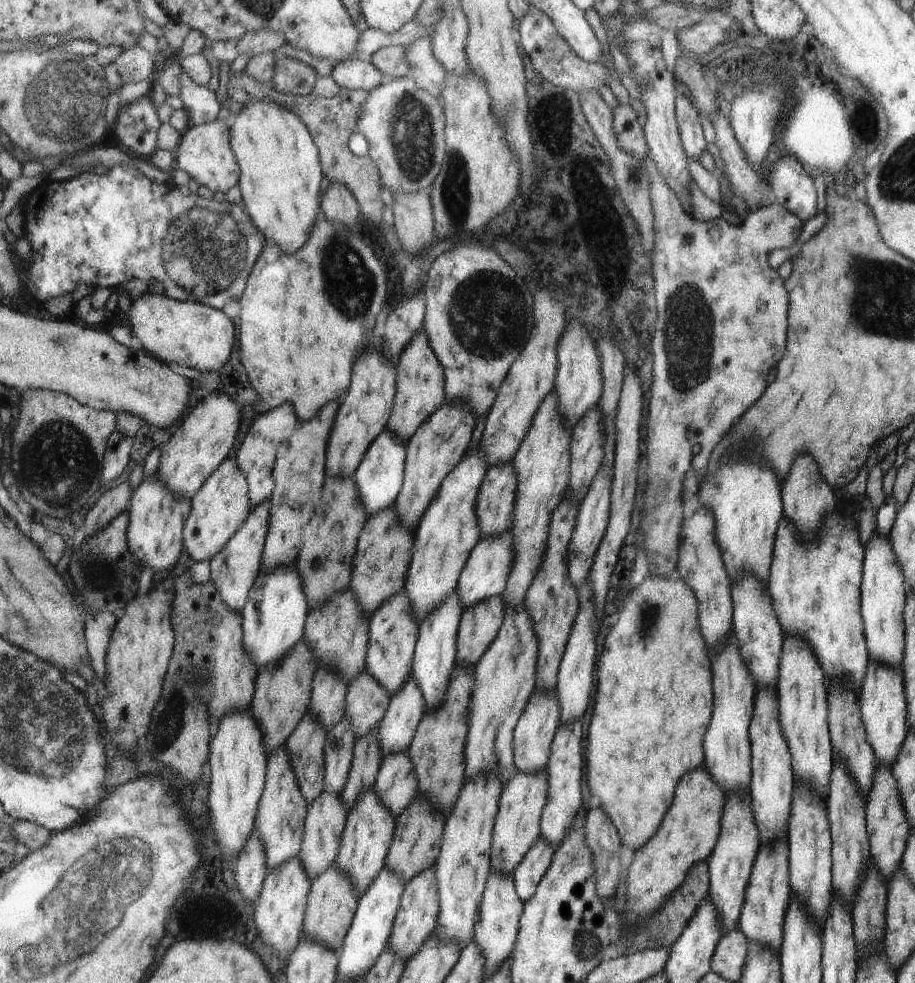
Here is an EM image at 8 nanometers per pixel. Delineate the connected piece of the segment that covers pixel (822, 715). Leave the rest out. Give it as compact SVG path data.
M786 636L786 652L782 654L782 684L776 684L781 700L781 726L786 728L786 741L791 749L798 784L804 780L825 796L832 782L832 750L828 740L828 700L824 686L824 669L810 644L798 636Z

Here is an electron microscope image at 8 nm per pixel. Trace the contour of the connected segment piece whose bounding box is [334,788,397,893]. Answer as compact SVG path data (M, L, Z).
M374 788L362 792L356 804L349 808L348 823L334 865L349 873L361 893L369 887L386 865L396 828L397 820L393 812L386 808L381 798L374 792Z

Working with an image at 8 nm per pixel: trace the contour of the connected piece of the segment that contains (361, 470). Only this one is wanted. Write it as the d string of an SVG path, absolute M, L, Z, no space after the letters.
M384 430L378 435L376 442L369 447L368 454L362 459L361 466L353 474L361 494L362 508L366 510L367 520L376 516L378 512L396 504L397 496L404 486L406 459L408 458L407 443L400 436L390 430Z

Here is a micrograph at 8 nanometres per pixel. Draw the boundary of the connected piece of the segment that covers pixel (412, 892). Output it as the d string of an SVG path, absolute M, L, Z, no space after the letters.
M434 866L420 872L413 879L408 880L407 884L401 899L401 908L397 912L396 922L393 924L392 938L389 940L390 950L394 954L400 954L406 961L421 950L430 936L435 935L441 916L440 894Z

